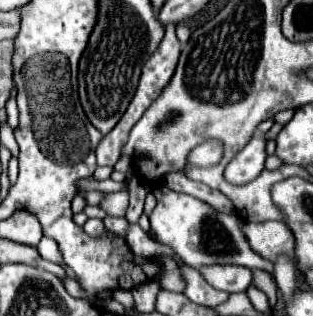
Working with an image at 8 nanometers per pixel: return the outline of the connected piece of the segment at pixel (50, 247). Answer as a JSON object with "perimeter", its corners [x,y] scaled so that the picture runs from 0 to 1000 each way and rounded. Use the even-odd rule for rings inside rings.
{"perimeter":[[[137,753],[137,759],[118,772],[118,791],[125,791],[125,804],[131,804],[137,816],[150,816],[150,823],[163,823],[163,829],[182,829],[182,835],[195,839],[227,880],[246,886],[246,873],[240,873],[236,861],[208,839],[208,829],[201,829],[195,797],[188,797],[176,759],[163,759],[163,753]]]}

